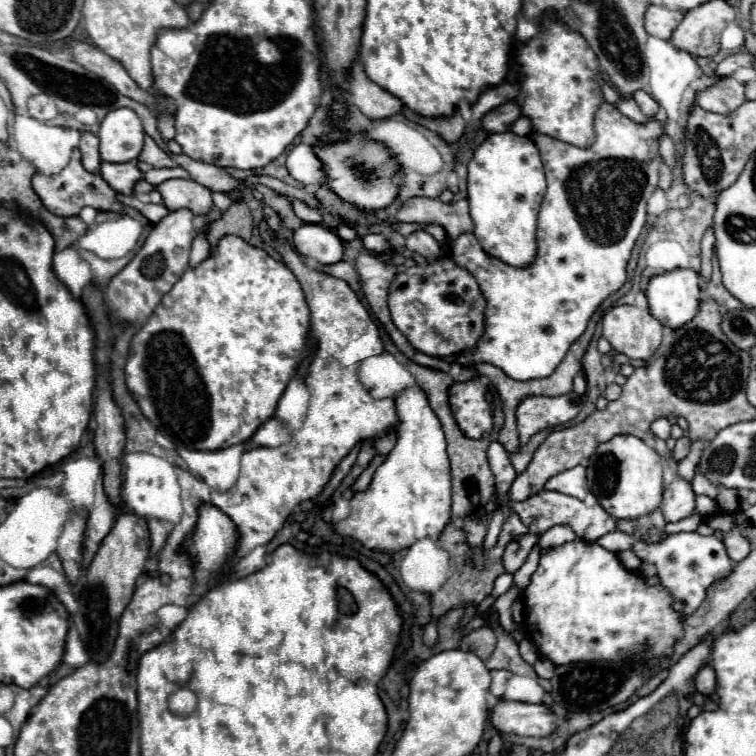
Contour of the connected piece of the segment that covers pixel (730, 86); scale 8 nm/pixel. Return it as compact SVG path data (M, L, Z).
M722 77L716 85L712 85L710 89L706 89L702 93L698 93L696 103L706 111L720 113L720 115L730 115L742 103L746 103L744 85L738 83L732 77Z

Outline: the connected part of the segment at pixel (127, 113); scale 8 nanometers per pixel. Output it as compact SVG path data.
M132 109L110 111L98 131L100 157L108 163L128 163L138 159L144 145L142 121Z

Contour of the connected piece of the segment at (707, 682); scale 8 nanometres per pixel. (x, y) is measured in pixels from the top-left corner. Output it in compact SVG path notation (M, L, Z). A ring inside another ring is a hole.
M702 665L694 677L694 685L696 685L696 691L702 693L702 695L712 695L714 693L714 687L716 687L716 677L714 677L714 669L710 665Z

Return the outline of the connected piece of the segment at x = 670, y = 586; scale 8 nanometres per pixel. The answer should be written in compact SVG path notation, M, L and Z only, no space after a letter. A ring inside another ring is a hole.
M696 531L668 535L658 545L646 545L642 541L636 541L634 553L642 563L650 563L650 565L656 567L656 575L660 579L660 585L674 599L672 609L682 613L682 615L694 613L700 607L700 603L704 601L710 585L714 581L720 581L722 577L728 577L730 569L734 567L734 563L728 557L728 551L726 551L722 541L718 541L712 535L710 537L700 535Z

